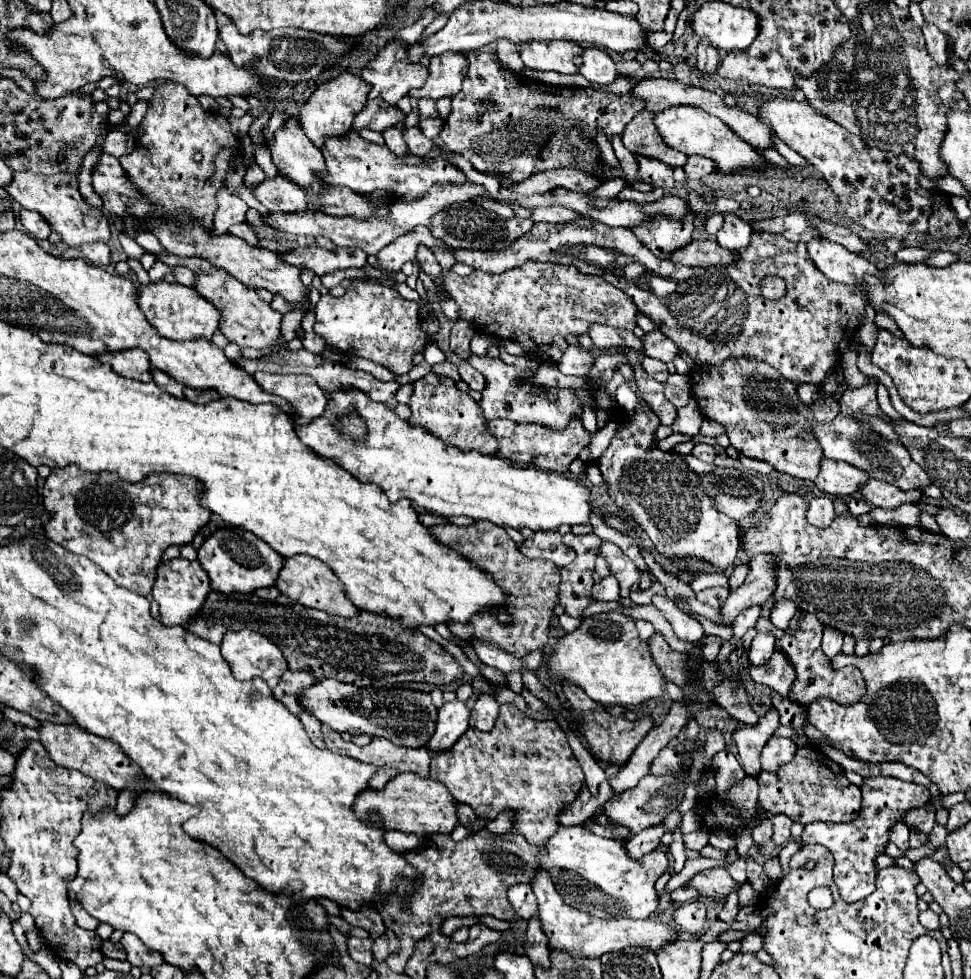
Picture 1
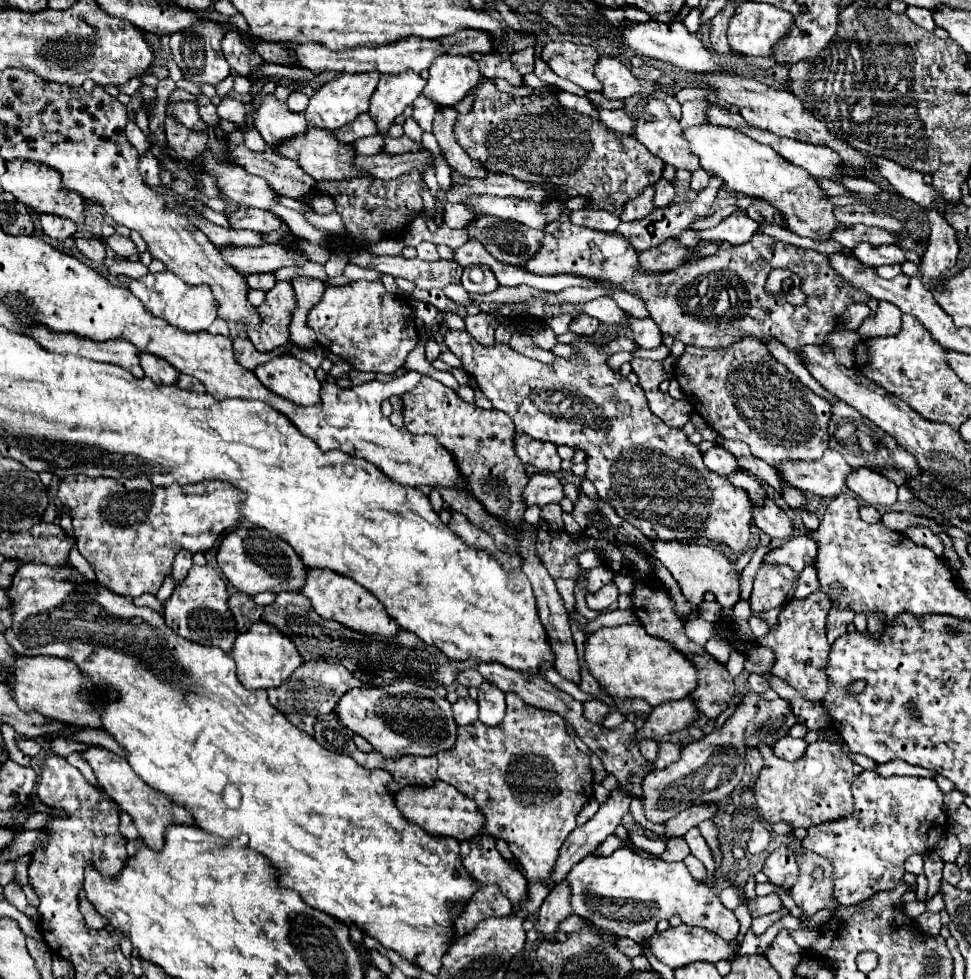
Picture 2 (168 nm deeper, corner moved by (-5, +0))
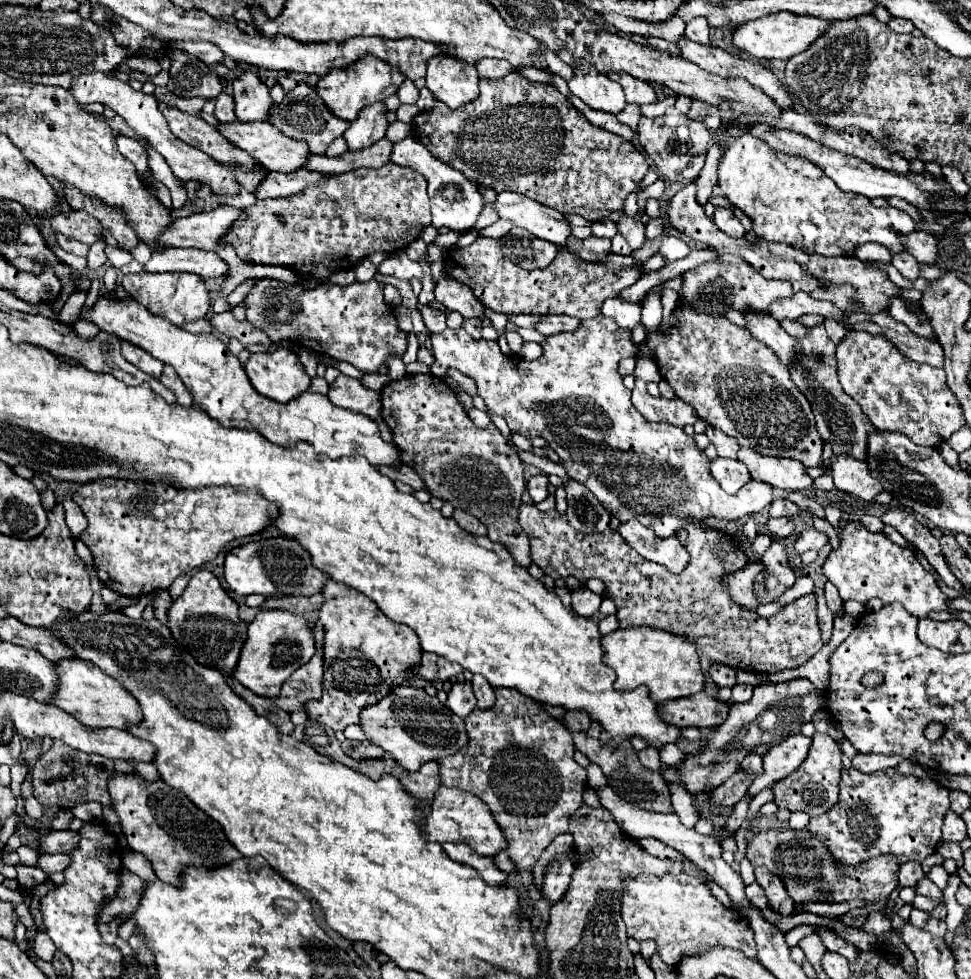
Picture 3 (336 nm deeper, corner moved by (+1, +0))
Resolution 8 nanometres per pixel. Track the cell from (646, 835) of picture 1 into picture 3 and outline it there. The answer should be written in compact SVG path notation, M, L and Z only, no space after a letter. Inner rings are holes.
M738 770L722 786L716 788L716 792L712 796L712 802L720 804L720 806L734 806L734 804L738 804L748 794L748 788L750 788L754 778L756 778L756 774L750 774L746 770Z

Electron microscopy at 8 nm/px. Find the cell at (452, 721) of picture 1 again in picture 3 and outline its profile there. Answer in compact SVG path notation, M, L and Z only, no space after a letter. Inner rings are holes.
M456 682L452 686L452 690L448 692L448 700L446 706L458 714L460 718L466 718L474 708L476 708L476 696L472 692L472 684L466 682Z

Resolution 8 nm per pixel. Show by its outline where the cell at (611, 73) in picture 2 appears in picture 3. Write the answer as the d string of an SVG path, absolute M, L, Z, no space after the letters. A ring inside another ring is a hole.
M610 72L608 74L610 80L618 82L622 88L624 88L624 94L626 94L626 100L628 104L654 104L656 102L656 92L650 84L646 84L644 80L638 80L626 72Z

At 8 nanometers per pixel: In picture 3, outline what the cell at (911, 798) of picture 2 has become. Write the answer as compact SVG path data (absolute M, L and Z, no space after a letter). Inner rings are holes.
M844 768L840 780L838 804L834 804L834 808L830 808L826 814L812 818L808 826L814 836L818 836L828 844L828 850L838 864L856 866L880 854L894 854L900 860L900 864L910 860L924 862L926 856L936 852L942 818L948 812L948 808L950 808L948 788L934 778L916 778L912 774L904 776L898 770L892 770L890 774L864 774L856 768L848 768L848 770Z

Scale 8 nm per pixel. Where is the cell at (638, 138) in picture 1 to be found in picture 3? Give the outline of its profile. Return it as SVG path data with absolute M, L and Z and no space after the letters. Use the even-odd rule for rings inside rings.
M670 110L658 118L640 118L638 124L638 140L646 154L652 158L658 174L668 182L694 182L704 166L708 144L714 140L712 132L698 120L690 120L676 110Z

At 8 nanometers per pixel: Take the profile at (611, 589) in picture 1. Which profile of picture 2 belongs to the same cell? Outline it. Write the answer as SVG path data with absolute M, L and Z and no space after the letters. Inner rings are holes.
M610 582L610 584L606 584L604 588L600 588L594 594L588 592L586 594L586 604L592 610L606 610L616 602L616 598L618 598L618 588L616 588L614 582Z

